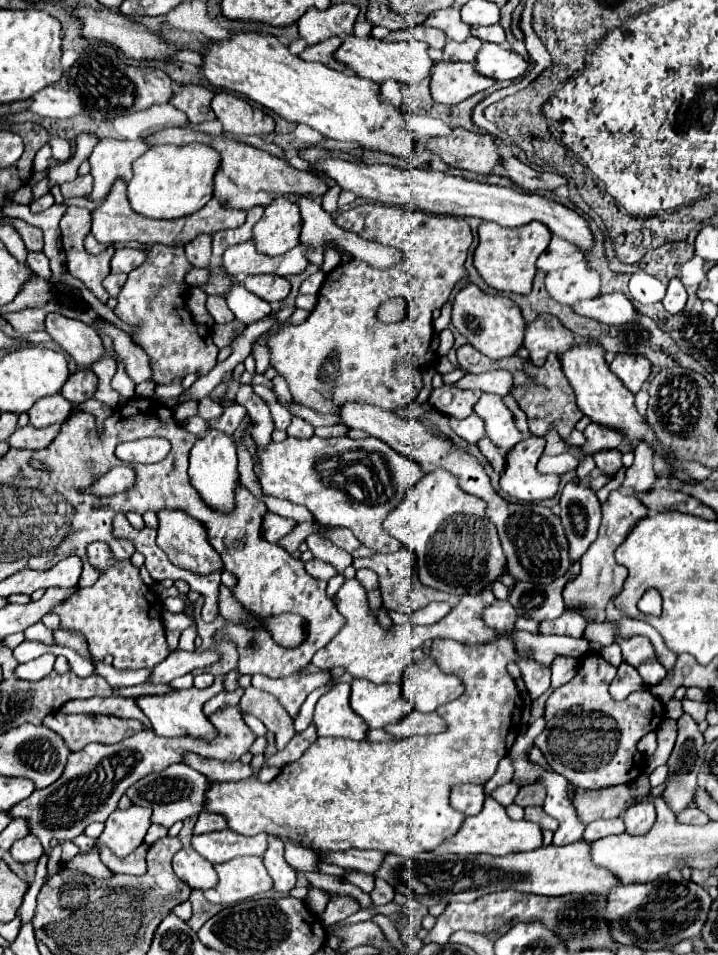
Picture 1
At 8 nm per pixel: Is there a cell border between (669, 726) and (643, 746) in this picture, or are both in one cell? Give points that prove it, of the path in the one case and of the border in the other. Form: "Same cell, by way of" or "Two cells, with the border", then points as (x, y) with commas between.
Two cells, with the border (645, 759), (648, 759), (650, 756), (652, 756), (652, 754), (654, 754), (654, 752), (656, 751), (656, 748), (658, 747), (657, 736), (655, 732)

